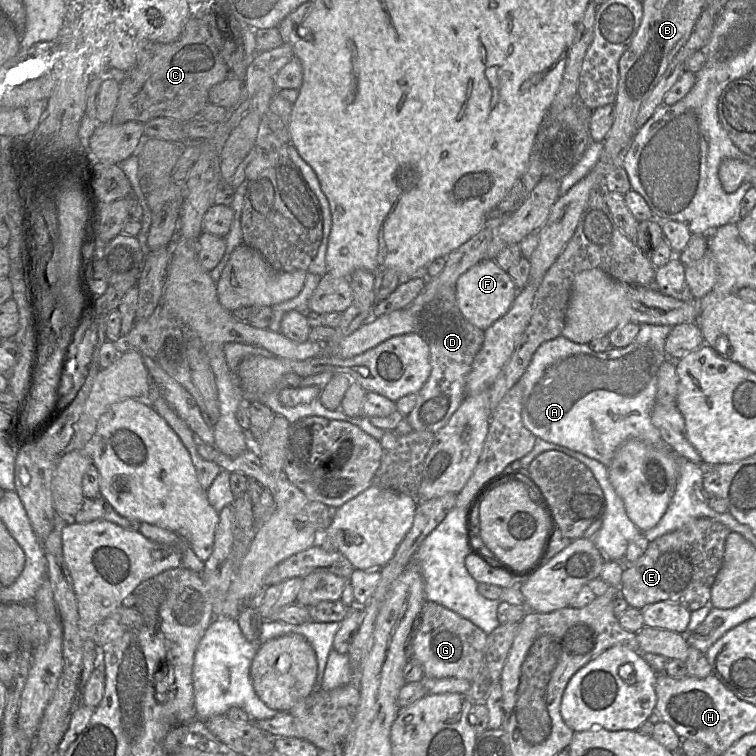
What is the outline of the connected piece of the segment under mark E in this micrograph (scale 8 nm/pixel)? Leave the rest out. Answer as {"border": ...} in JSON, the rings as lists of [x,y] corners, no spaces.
{"border":[[[696,518],[680,529],[648,542],[646,551],[636,562],[624,564],[619,593],[629,607],[637,609],[659,601],[680,604],[690,612],[704,607],[710,602],[730,532],[725,525],[712,519]]]}

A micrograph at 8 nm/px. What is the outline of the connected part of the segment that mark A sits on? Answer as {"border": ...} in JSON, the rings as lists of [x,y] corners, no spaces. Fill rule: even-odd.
{"border":[[[640,324],[631,344],[623,348],[610,347],[603,352],[595,352],[588,344],[573,342],[562,335],[542,343],[518,380],[522,389],[521,418],[525,428],[546,442],[579,452],[607,468],[616,450],[628,439],[643,441],[675,455],[651,422],[651,411],[656,403],[657,374],[661,364],[668,359],[665,342],[672,327]]]}

